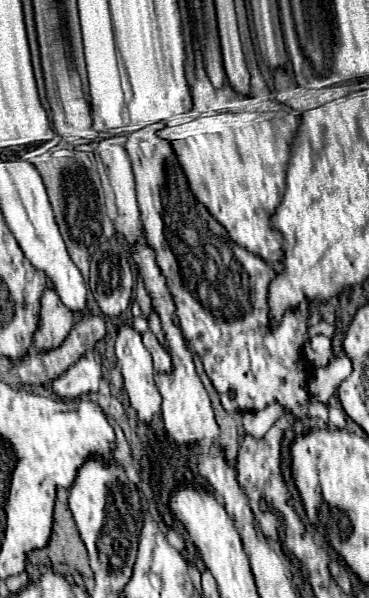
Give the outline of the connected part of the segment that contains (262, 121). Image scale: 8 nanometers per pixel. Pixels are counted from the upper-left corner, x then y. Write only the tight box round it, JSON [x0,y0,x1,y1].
[158,104,299,266]

